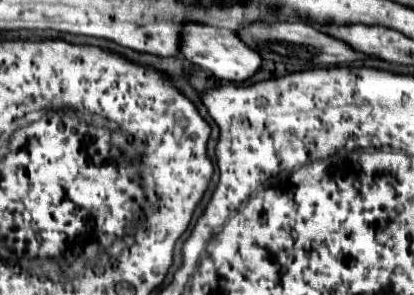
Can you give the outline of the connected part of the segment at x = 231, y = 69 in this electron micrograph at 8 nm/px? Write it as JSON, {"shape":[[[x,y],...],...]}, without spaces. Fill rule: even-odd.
{"shape":[[[186,24],[182,34],[182,56],[224,82],[246,82],[264,66],[264,58],[258,56],[258,52],[254,52],[254,48],[250,48],[236,32],[212,26],[206,28],[204,24]]]}

